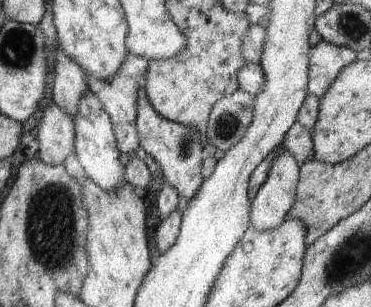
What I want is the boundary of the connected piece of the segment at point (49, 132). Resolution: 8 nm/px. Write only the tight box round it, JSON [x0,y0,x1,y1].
[38,102,75,166]

